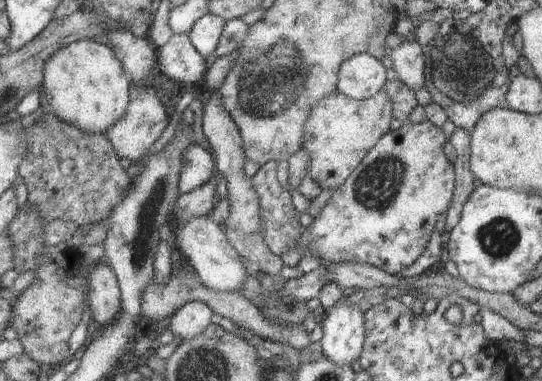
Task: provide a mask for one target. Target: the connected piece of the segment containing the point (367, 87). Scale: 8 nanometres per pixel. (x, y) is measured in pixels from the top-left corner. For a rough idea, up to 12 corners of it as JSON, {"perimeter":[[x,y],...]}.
{"perimeter":[[361,53],[345,60],[338,90],[362,101],[383,90],[386,69]]}

